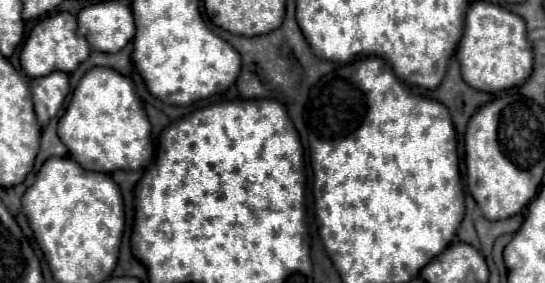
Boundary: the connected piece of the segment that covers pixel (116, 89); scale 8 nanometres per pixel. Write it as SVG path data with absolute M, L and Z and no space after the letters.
M91 68L85 74L85 78L81 78L69 102L69 108L59 120L57 134L63 140L63 144L69 148L71 158L81 162L85 170L97 170L97 172L107 172L107 174L115 170L141 170L153 160L151 124L143 110L143 102L135 94L133 82L113 68Z

